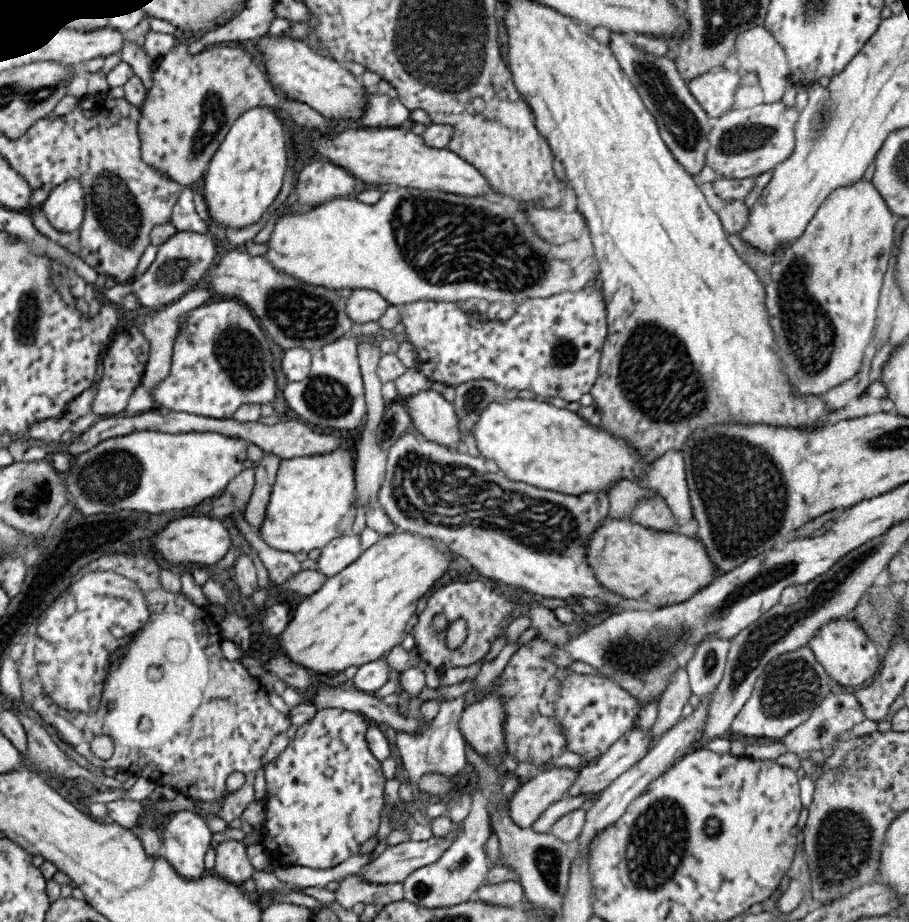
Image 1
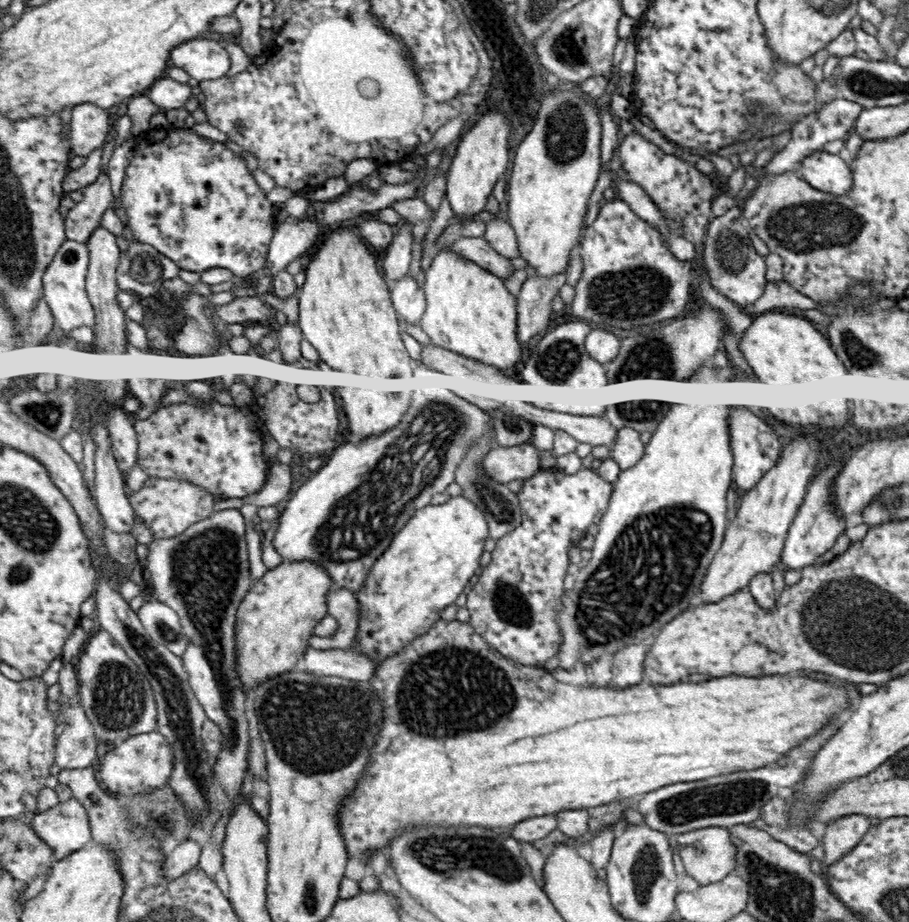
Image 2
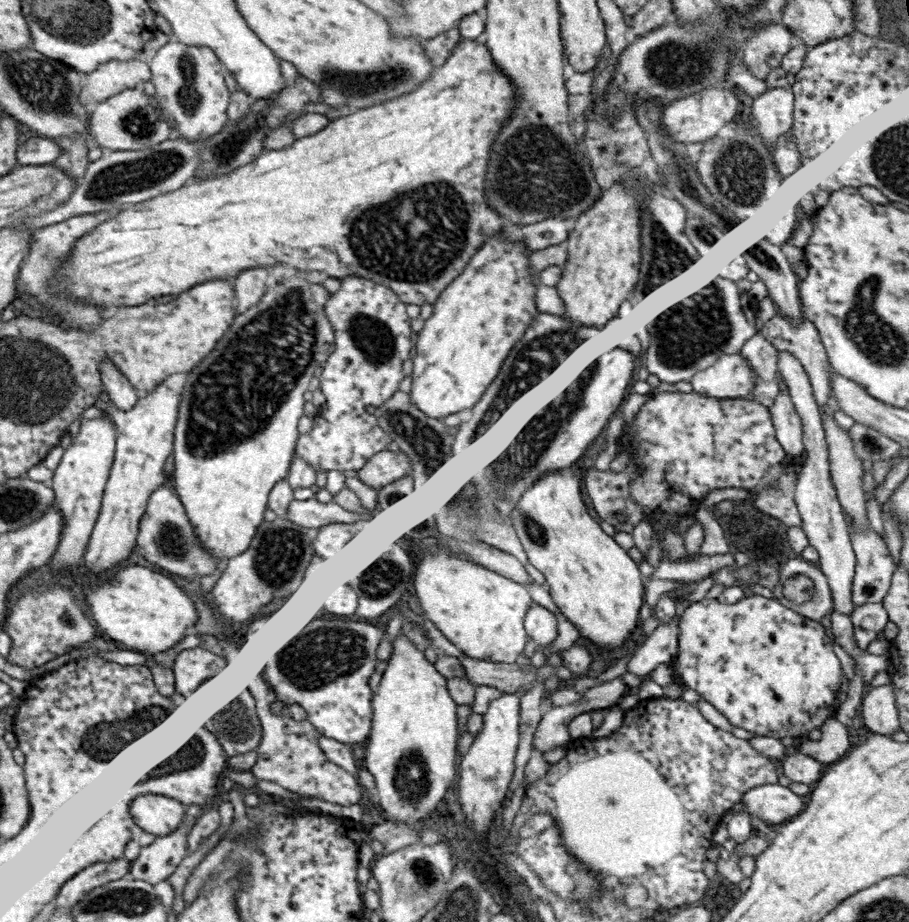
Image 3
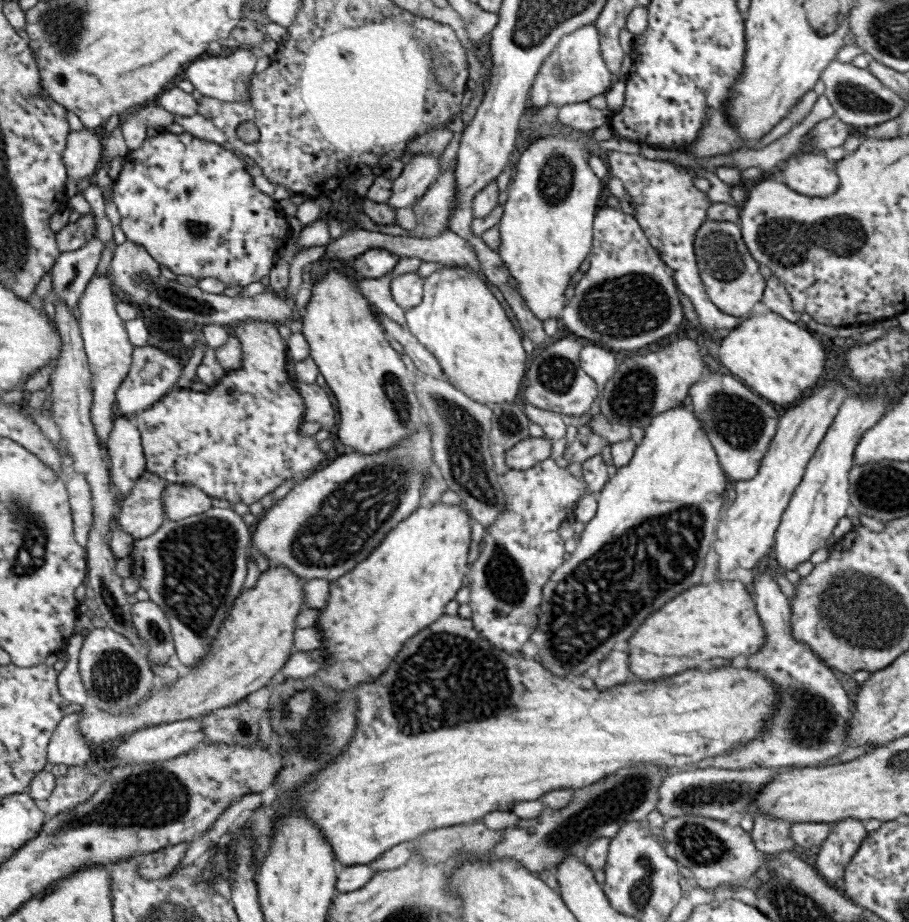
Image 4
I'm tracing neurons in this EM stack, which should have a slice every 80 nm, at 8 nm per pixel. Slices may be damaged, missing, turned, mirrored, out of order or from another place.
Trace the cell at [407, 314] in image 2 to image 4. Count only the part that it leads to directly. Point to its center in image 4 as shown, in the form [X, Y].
[408, 290]

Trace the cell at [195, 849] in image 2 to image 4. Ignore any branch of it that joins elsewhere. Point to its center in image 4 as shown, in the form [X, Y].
[156, 865]

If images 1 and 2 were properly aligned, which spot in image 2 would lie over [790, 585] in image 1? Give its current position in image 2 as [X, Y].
[215, 737]

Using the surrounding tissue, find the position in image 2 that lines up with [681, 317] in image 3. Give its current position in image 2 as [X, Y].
[210, 575]

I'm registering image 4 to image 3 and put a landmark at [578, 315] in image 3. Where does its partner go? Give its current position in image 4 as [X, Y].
[302, 575]

